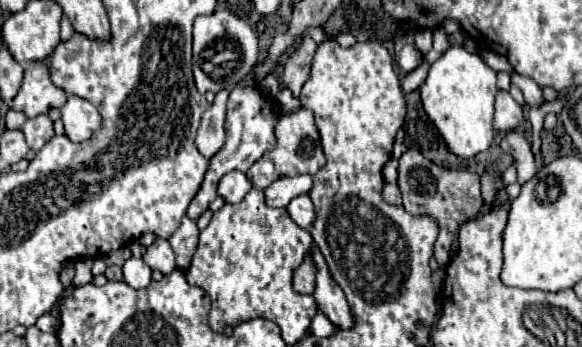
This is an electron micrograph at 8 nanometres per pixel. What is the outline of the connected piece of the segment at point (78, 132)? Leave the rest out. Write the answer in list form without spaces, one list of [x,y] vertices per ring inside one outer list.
[[[68,96],[66,104],[62,106],[62,122],[66,136],[72,142],[84,142],[94,134],[94,130],[100,128],[102,118],[98,108],[88,100]]]

